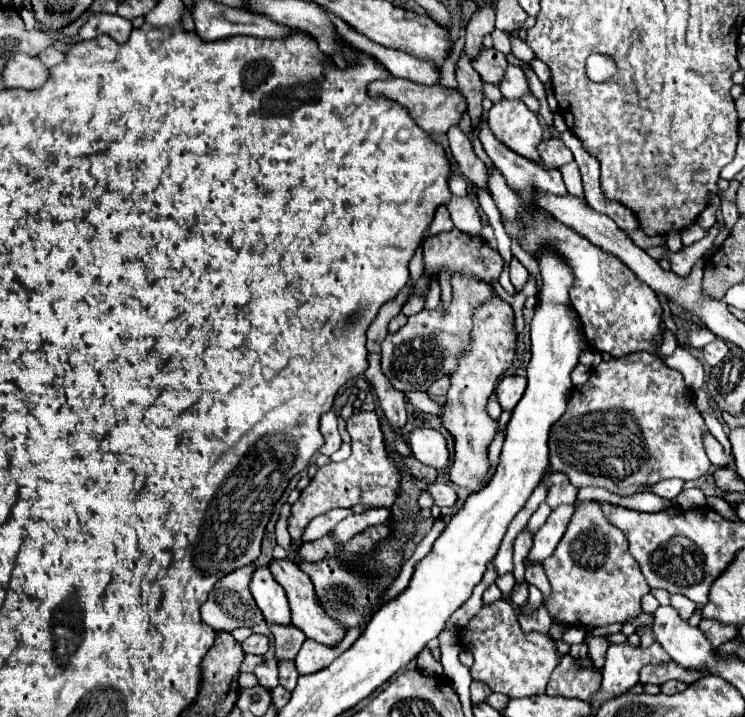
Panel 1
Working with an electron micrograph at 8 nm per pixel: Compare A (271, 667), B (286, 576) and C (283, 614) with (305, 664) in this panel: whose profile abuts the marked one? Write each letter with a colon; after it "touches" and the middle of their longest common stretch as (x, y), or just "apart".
A: apart
B: touches (318, 642)
C: apart

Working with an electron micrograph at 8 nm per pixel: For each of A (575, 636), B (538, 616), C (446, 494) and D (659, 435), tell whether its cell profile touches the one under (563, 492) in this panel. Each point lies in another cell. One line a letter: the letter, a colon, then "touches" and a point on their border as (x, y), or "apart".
A: apart
B: apart
C: apart
D: touches (567, 478)

